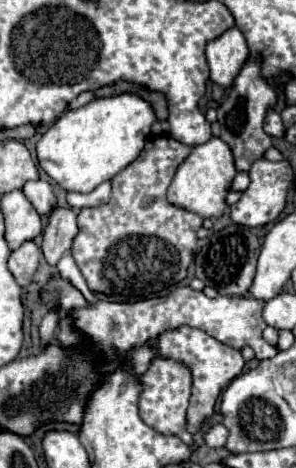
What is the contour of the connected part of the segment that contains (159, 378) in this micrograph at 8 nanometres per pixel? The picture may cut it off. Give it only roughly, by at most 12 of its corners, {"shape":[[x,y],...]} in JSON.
{"shape":[[154,359],[142,377],[142,421],[178,435],[186,431],[192,375],[176,361]]}

